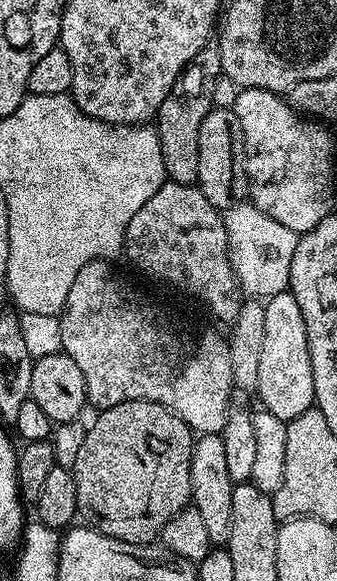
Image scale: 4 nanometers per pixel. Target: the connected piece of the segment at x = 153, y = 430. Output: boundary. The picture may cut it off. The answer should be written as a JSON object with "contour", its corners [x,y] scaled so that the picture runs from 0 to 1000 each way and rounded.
{"contour":[[[374,690],[303,706],[291,716],[261,735],[223,780],[217,812],[228,831],[231,888],[300,921],[323,921],[350,931],[398,938],[457,933],[490,900],[558,874],[570,861],[567,785],[582,754],[567,737],[478,694]]]}

